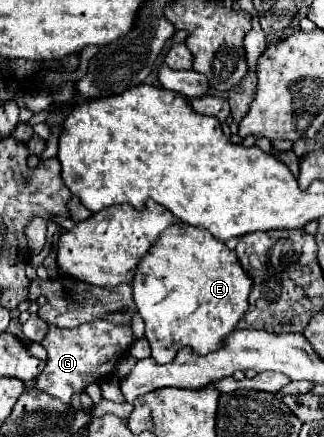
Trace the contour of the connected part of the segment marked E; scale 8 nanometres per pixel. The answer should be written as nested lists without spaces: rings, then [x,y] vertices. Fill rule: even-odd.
[[[177,225],[165,231],[151,247],[149,255],[137,265],[133,279],[133,299],[145,321],[145,339],[151,345],[151,357],[157,363],[171,363],[183,347],[189,347],[197,355],[207,355],[221,349],[225,345],[225,337],[235,331],[239,319],[249,309],[249,291],[249,275],[245,275],[235,251],[231,251],[223,241],[217,241],[213,235],[189,225]]]

